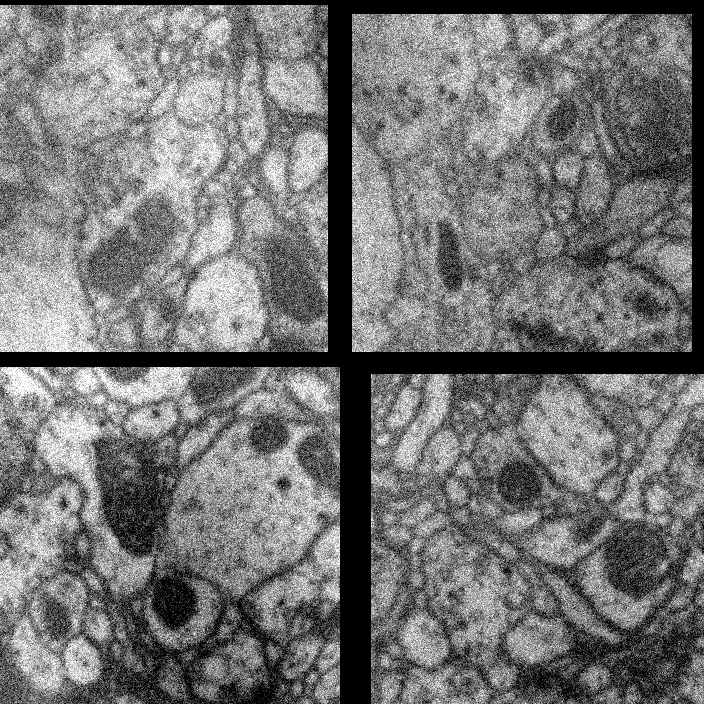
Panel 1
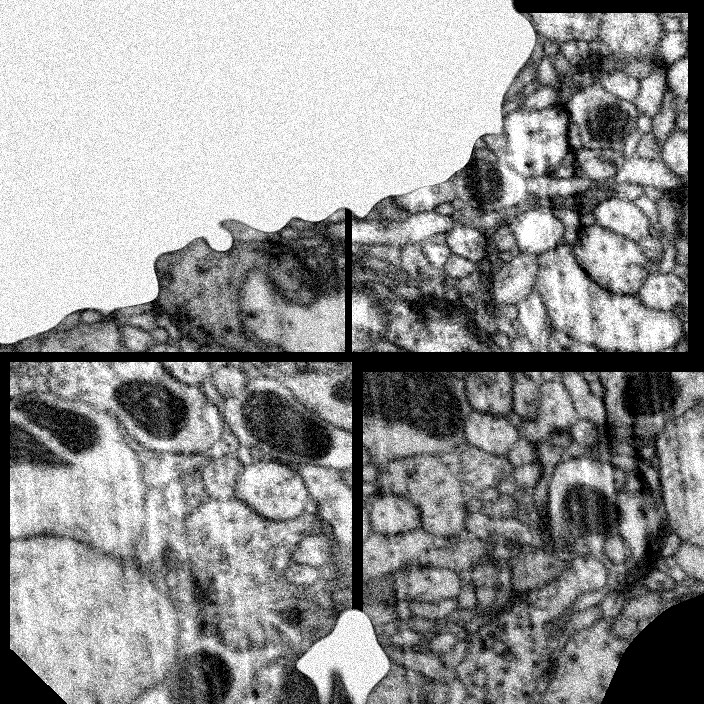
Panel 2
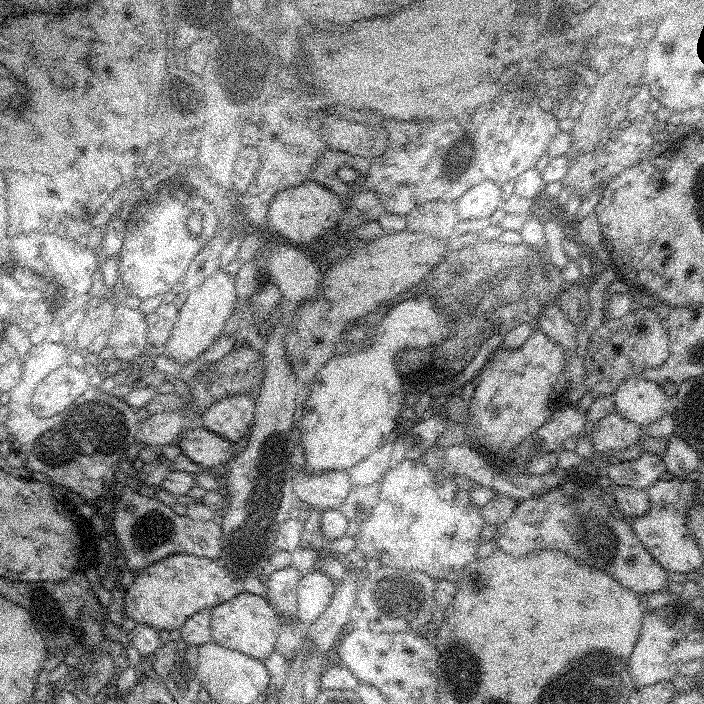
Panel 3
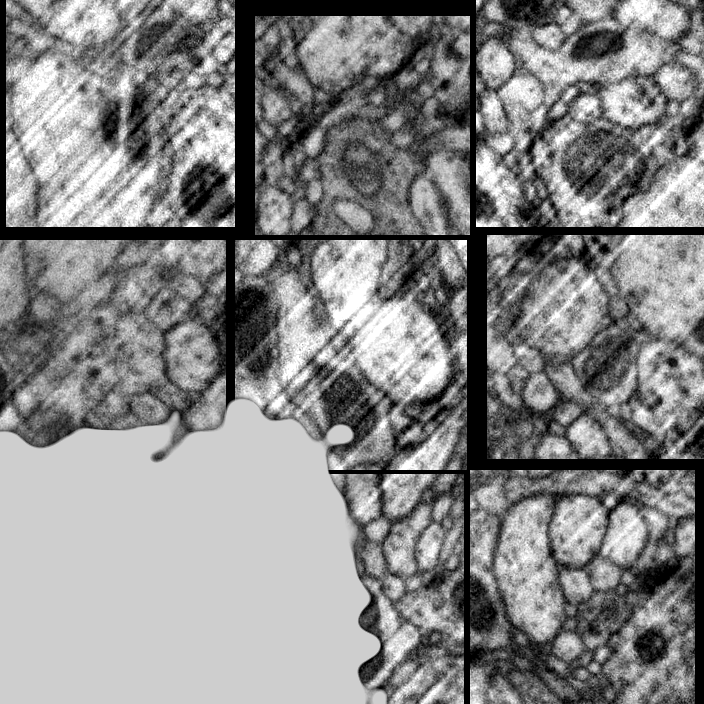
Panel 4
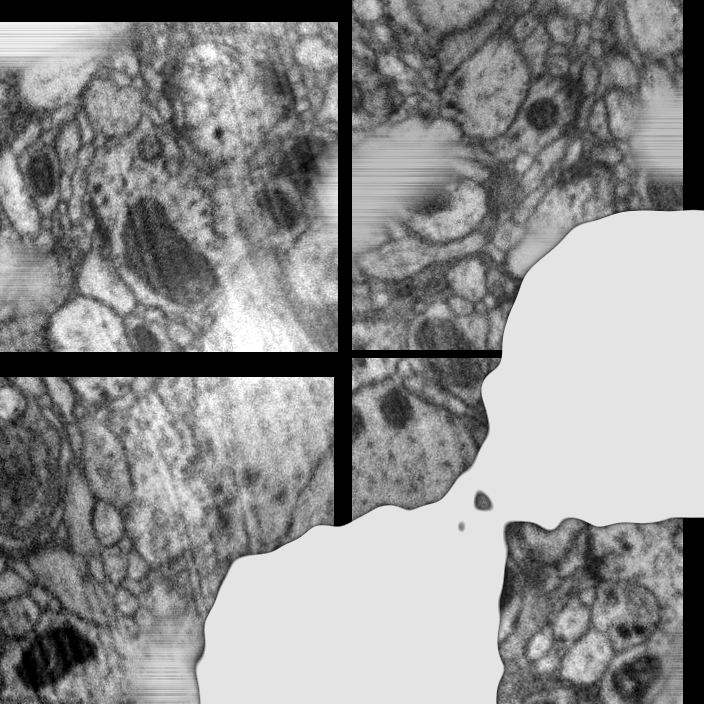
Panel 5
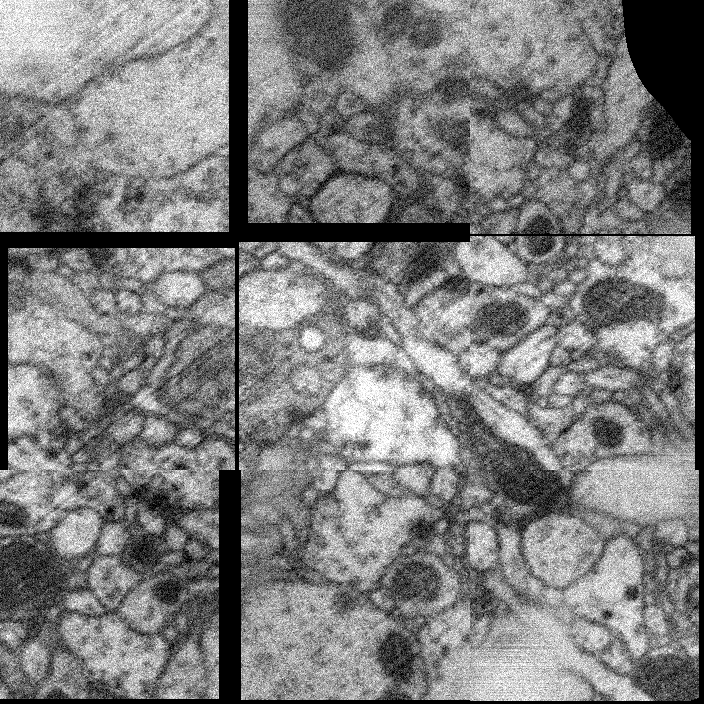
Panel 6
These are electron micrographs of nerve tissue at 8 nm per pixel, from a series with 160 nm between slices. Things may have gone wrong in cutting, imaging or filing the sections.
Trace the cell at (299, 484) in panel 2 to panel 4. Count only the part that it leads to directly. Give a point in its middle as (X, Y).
(193, 356)

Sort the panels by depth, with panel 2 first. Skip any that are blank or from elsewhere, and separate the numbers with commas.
2, 4, 3, 6, 5, 1

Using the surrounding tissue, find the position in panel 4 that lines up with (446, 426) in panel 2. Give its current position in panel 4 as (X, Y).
(347, 456)

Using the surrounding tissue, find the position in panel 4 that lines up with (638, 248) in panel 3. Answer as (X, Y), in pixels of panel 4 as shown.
(378, 50)

